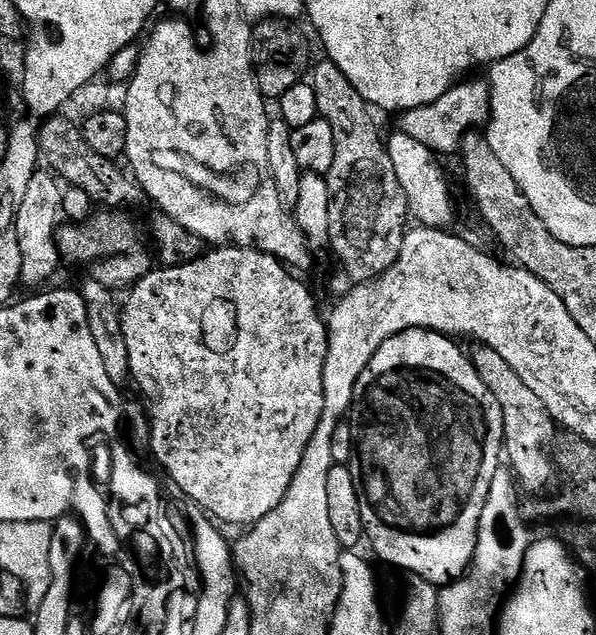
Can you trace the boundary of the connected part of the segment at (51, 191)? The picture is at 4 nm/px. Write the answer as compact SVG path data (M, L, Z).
M36 172L33 180L29 180L25 200L21 200L21 208L17 212L17 244L21 244L21 256L23 257L19 280L24 287L42 287L39 285L49 281L54 276L55 269L61 266L55 235L61 225L62 212L63 190L60 179L50 172Z

